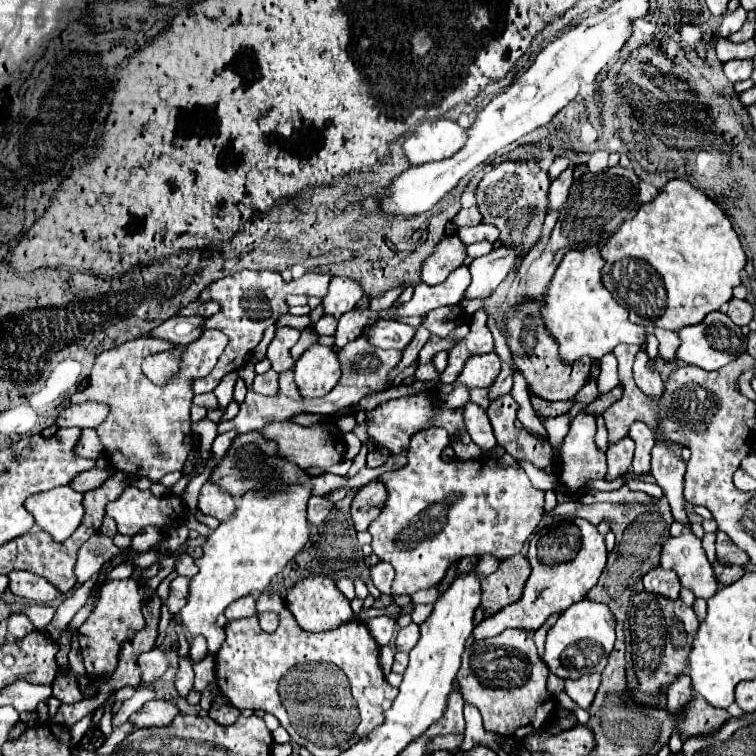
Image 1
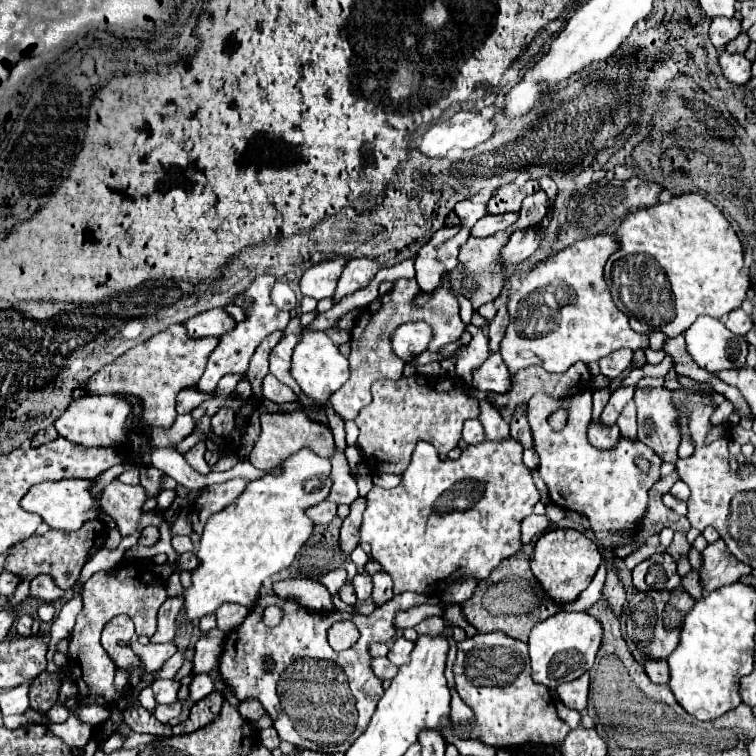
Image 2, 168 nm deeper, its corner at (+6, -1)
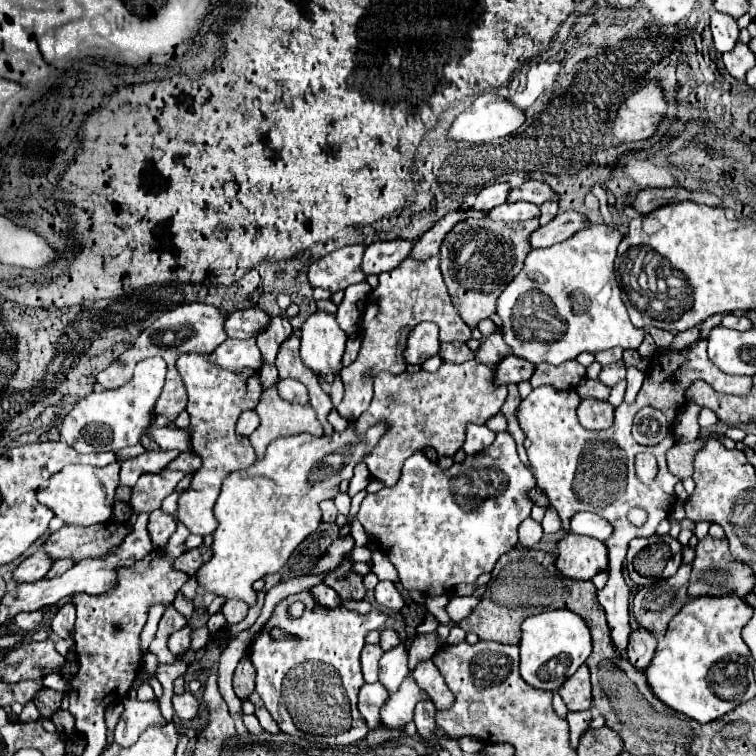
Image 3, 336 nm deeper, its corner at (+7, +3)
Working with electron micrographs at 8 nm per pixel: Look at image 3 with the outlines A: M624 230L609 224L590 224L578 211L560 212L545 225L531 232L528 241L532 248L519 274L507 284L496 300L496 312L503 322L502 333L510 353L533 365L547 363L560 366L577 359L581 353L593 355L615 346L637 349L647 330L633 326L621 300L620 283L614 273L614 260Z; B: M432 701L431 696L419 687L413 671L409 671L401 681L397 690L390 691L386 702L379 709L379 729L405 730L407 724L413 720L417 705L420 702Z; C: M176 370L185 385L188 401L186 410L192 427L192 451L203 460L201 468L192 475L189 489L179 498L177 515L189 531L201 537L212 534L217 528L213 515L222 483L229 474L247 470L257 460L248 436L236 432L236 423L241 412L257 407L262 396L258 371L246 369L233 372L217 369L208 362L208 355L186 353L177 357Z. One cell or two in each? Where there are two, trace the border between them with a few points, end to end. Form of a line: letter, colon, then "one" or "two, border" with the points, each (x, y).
A: two, border (590, 225), (577, 230), (560, 242), (532, 249)
B: one
C: one

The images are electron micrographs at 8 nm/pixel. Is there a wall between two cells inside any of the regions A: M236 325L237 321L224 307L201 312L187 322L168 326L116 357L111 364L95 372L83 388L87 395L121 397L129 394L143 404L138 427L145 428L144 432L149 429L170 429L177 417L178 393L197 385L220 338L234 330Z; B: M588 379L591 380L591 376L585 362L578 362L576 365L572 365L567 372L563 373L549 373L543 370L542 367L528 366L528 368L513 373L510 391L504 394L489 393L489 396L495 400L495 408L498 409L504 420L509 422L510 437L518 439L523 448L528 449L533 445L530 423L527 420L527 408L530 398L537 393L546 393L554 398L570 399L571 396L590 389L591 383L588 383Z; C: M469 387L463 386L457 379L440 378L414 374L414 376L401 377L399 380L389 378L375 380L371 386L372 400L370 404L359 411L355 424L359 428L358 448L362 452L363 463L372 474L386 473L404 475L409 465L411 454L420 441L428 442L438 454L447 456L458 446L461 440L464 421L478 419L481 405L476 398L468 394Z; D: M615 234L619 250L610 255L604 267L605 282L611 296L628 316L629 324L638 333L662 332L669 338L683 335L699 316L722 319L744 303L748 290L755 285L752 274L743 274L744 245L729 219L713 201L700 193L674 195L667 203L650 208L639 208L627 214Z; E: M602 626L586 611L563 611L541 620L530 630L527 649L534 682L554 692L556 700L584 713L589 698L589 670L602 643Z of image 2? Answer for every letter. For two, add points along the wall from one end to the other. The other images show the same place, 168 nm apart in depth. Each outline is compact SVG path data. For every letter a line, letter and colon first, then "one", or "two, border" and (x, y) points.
A: two, border (184, 323), (183, 325), (187, 333), (192, 337), (213, 335), (219, 339)
B: two, border (527, 403), (524, 401), (514, 409), (509, 423)
C: one
D: one
E: two, border (588, 673), (584, 672), (574, 679), (563, 682), (554, 692)

